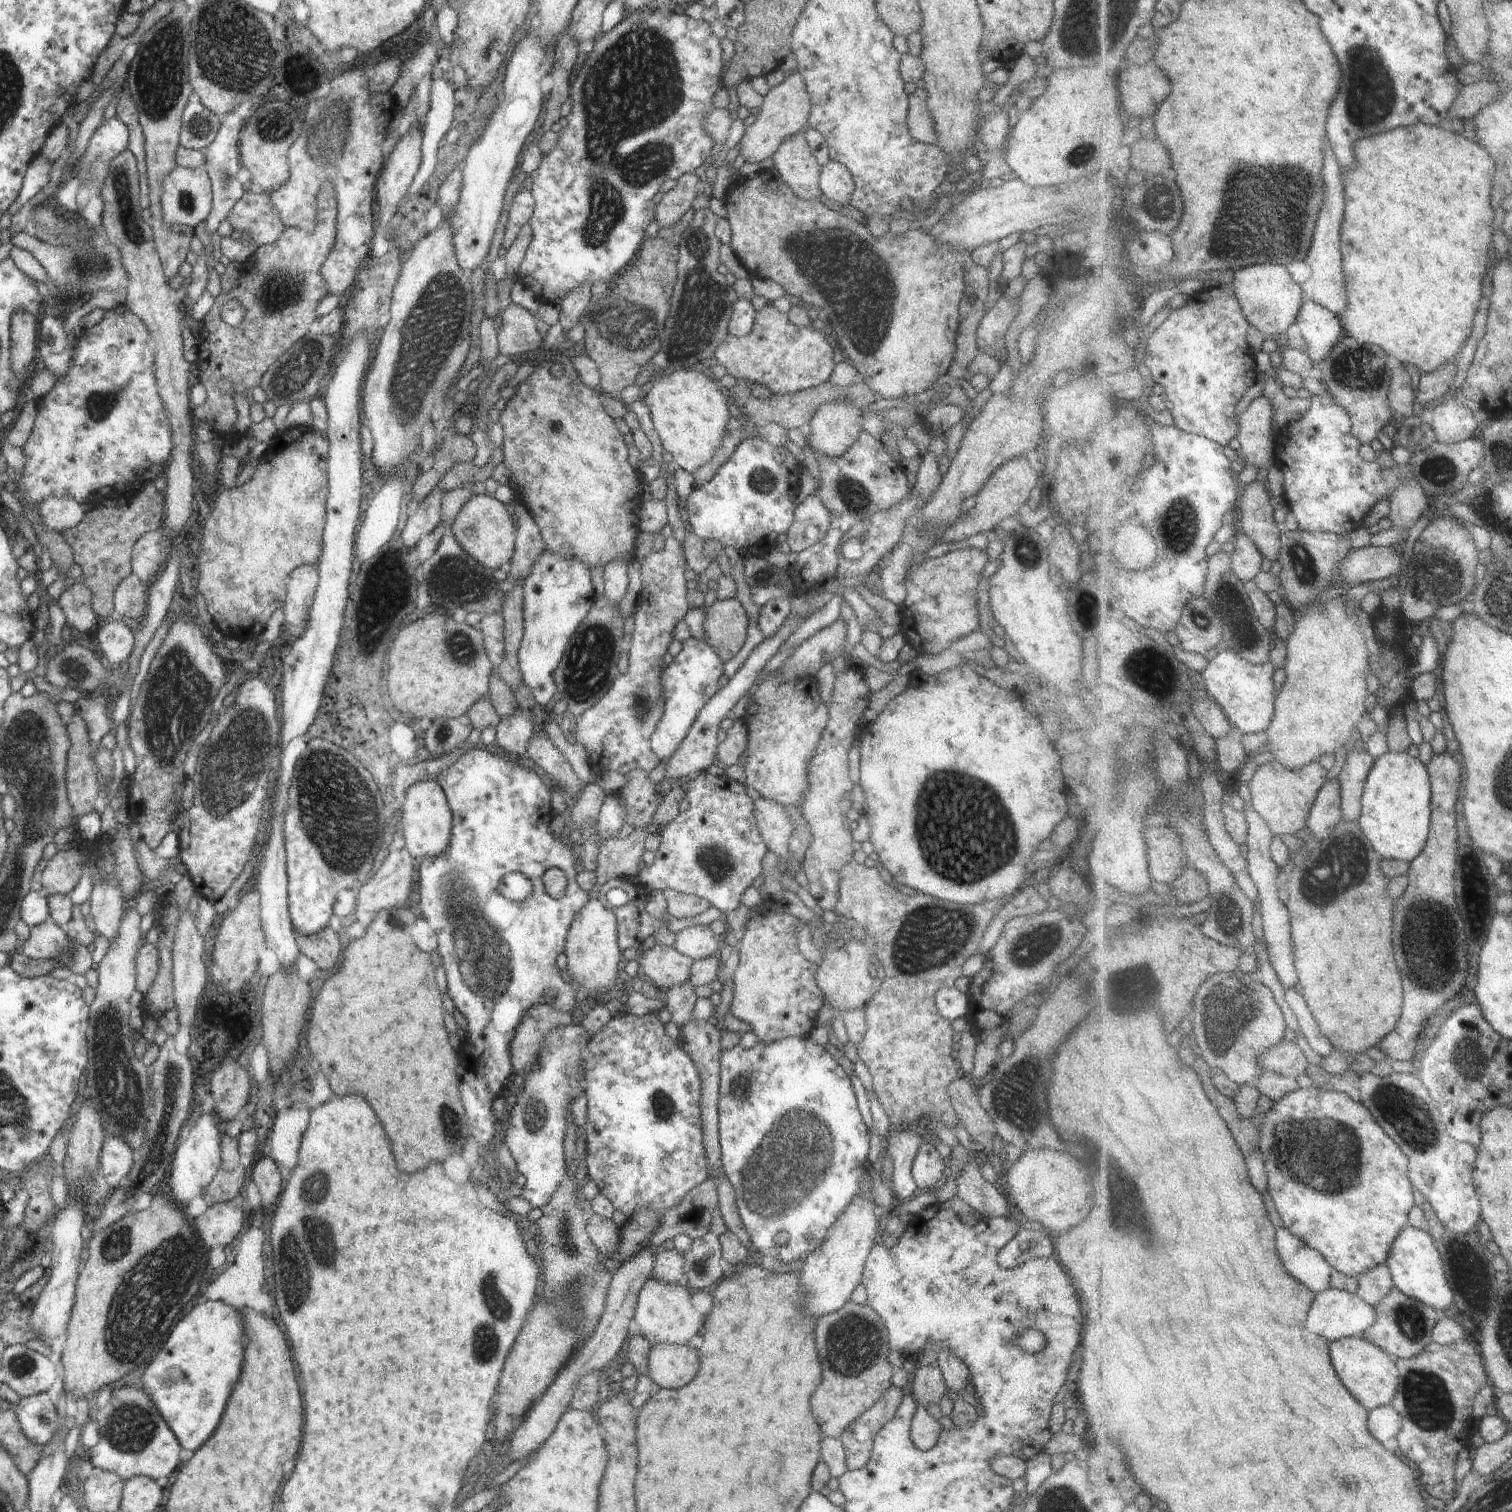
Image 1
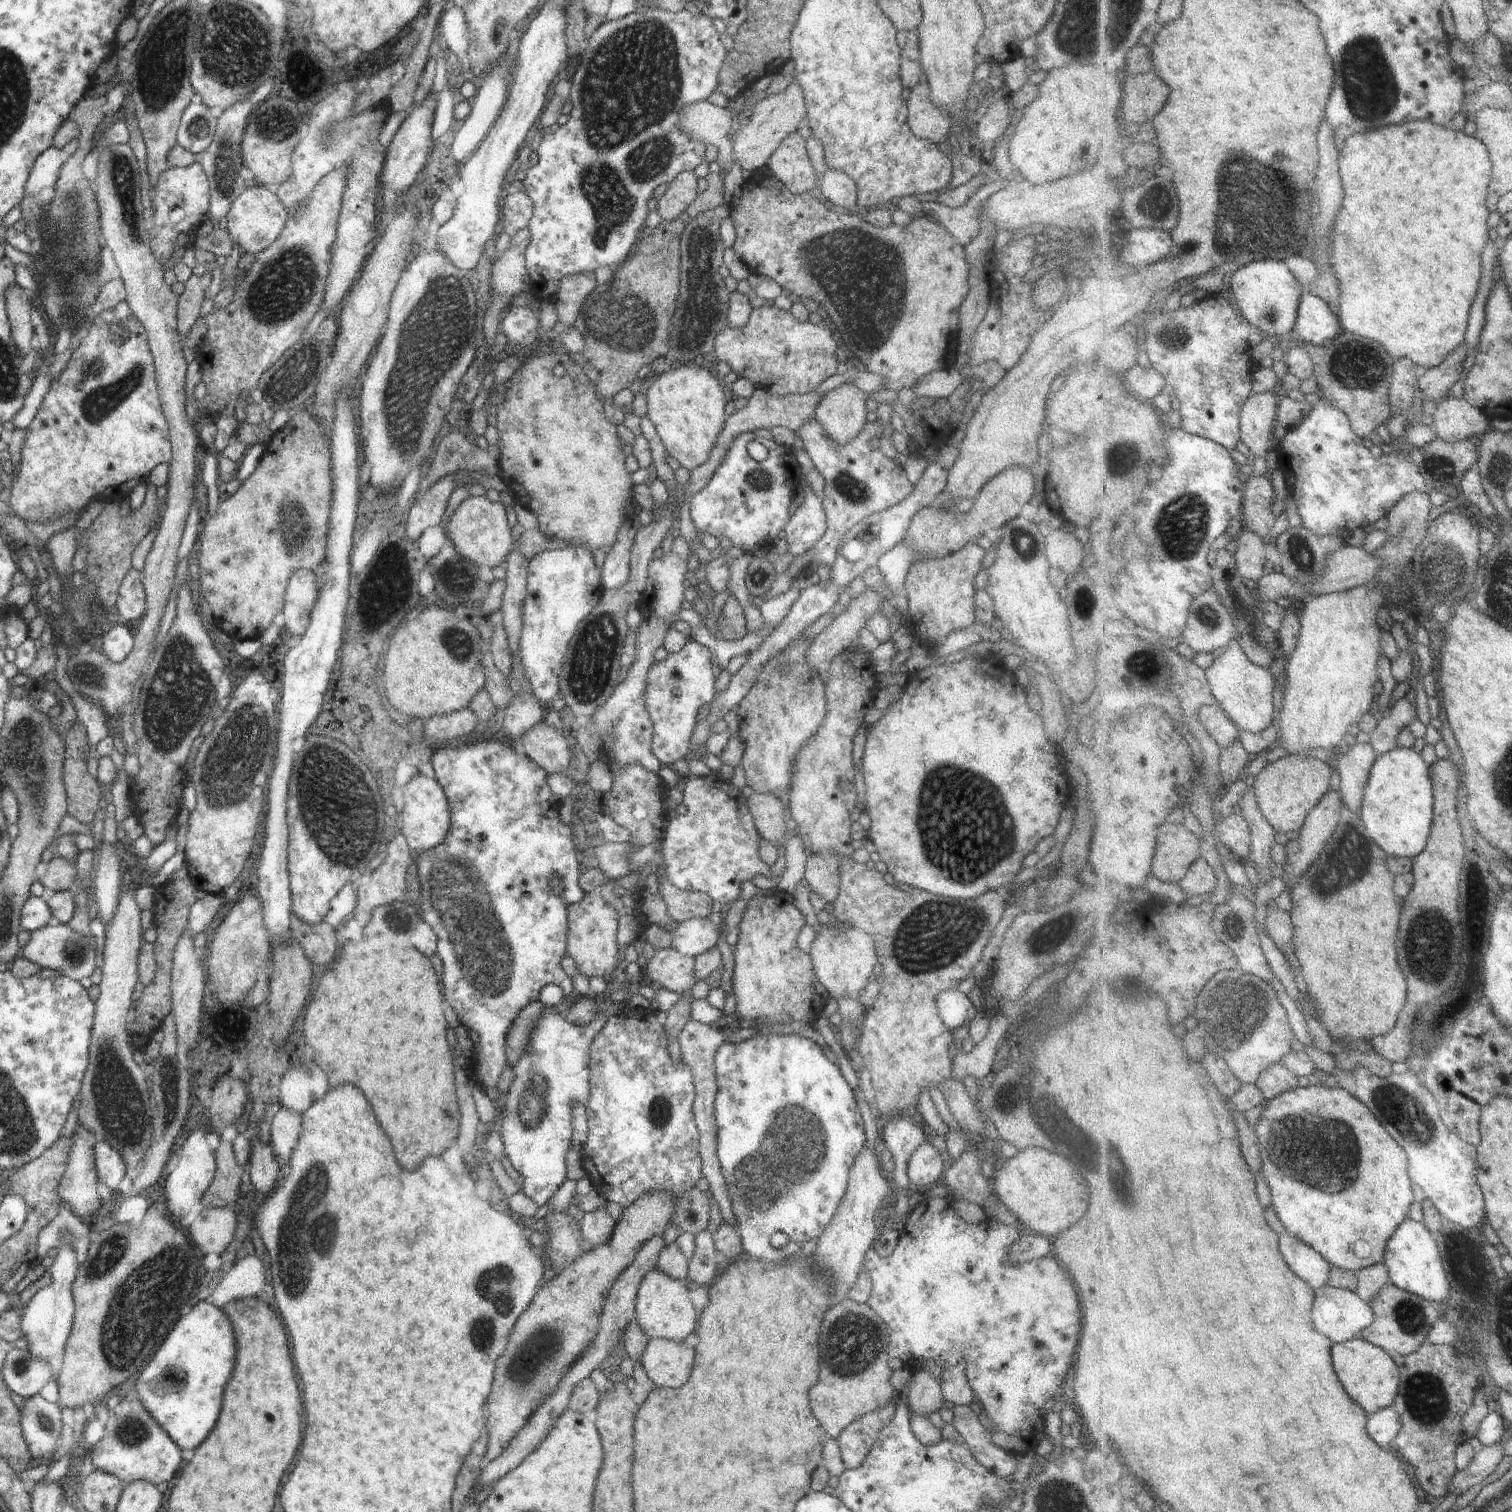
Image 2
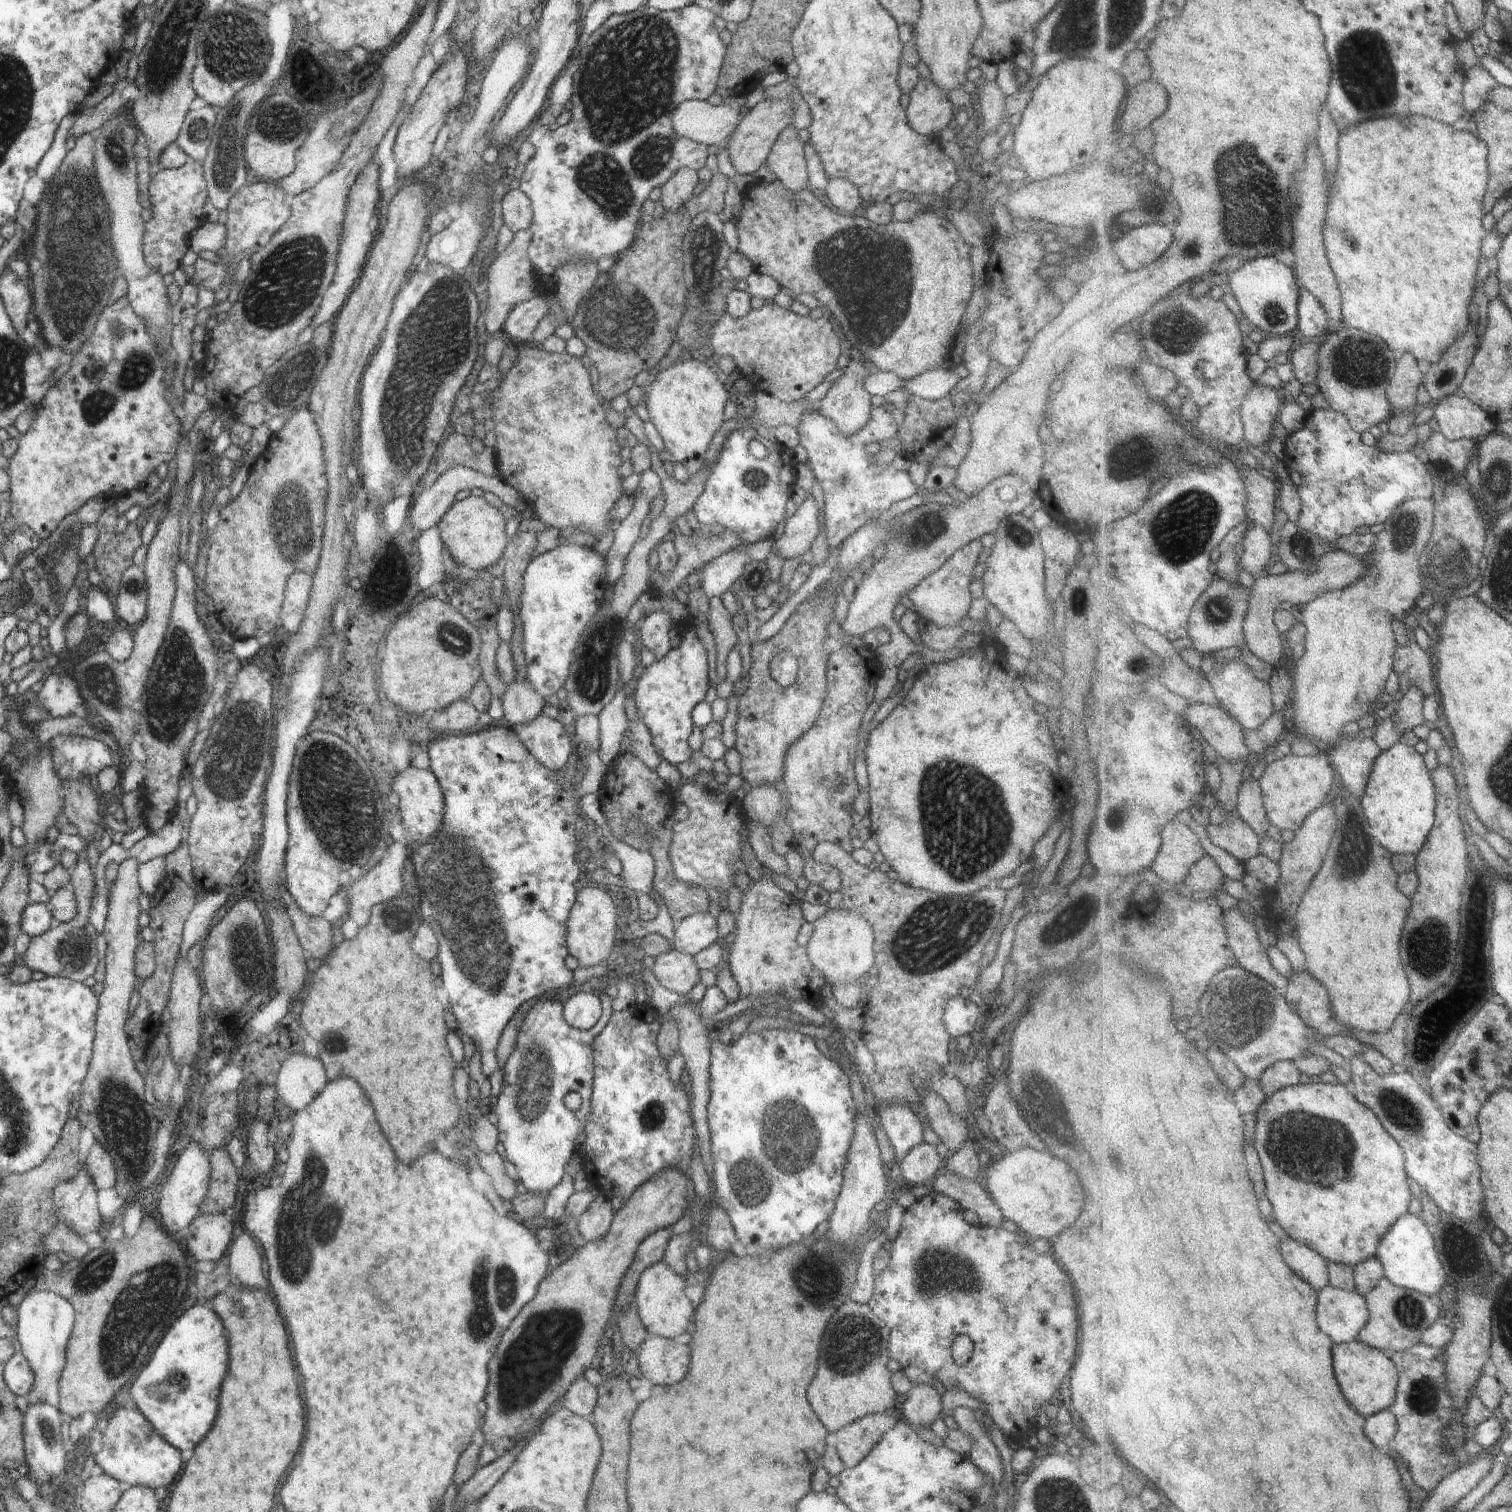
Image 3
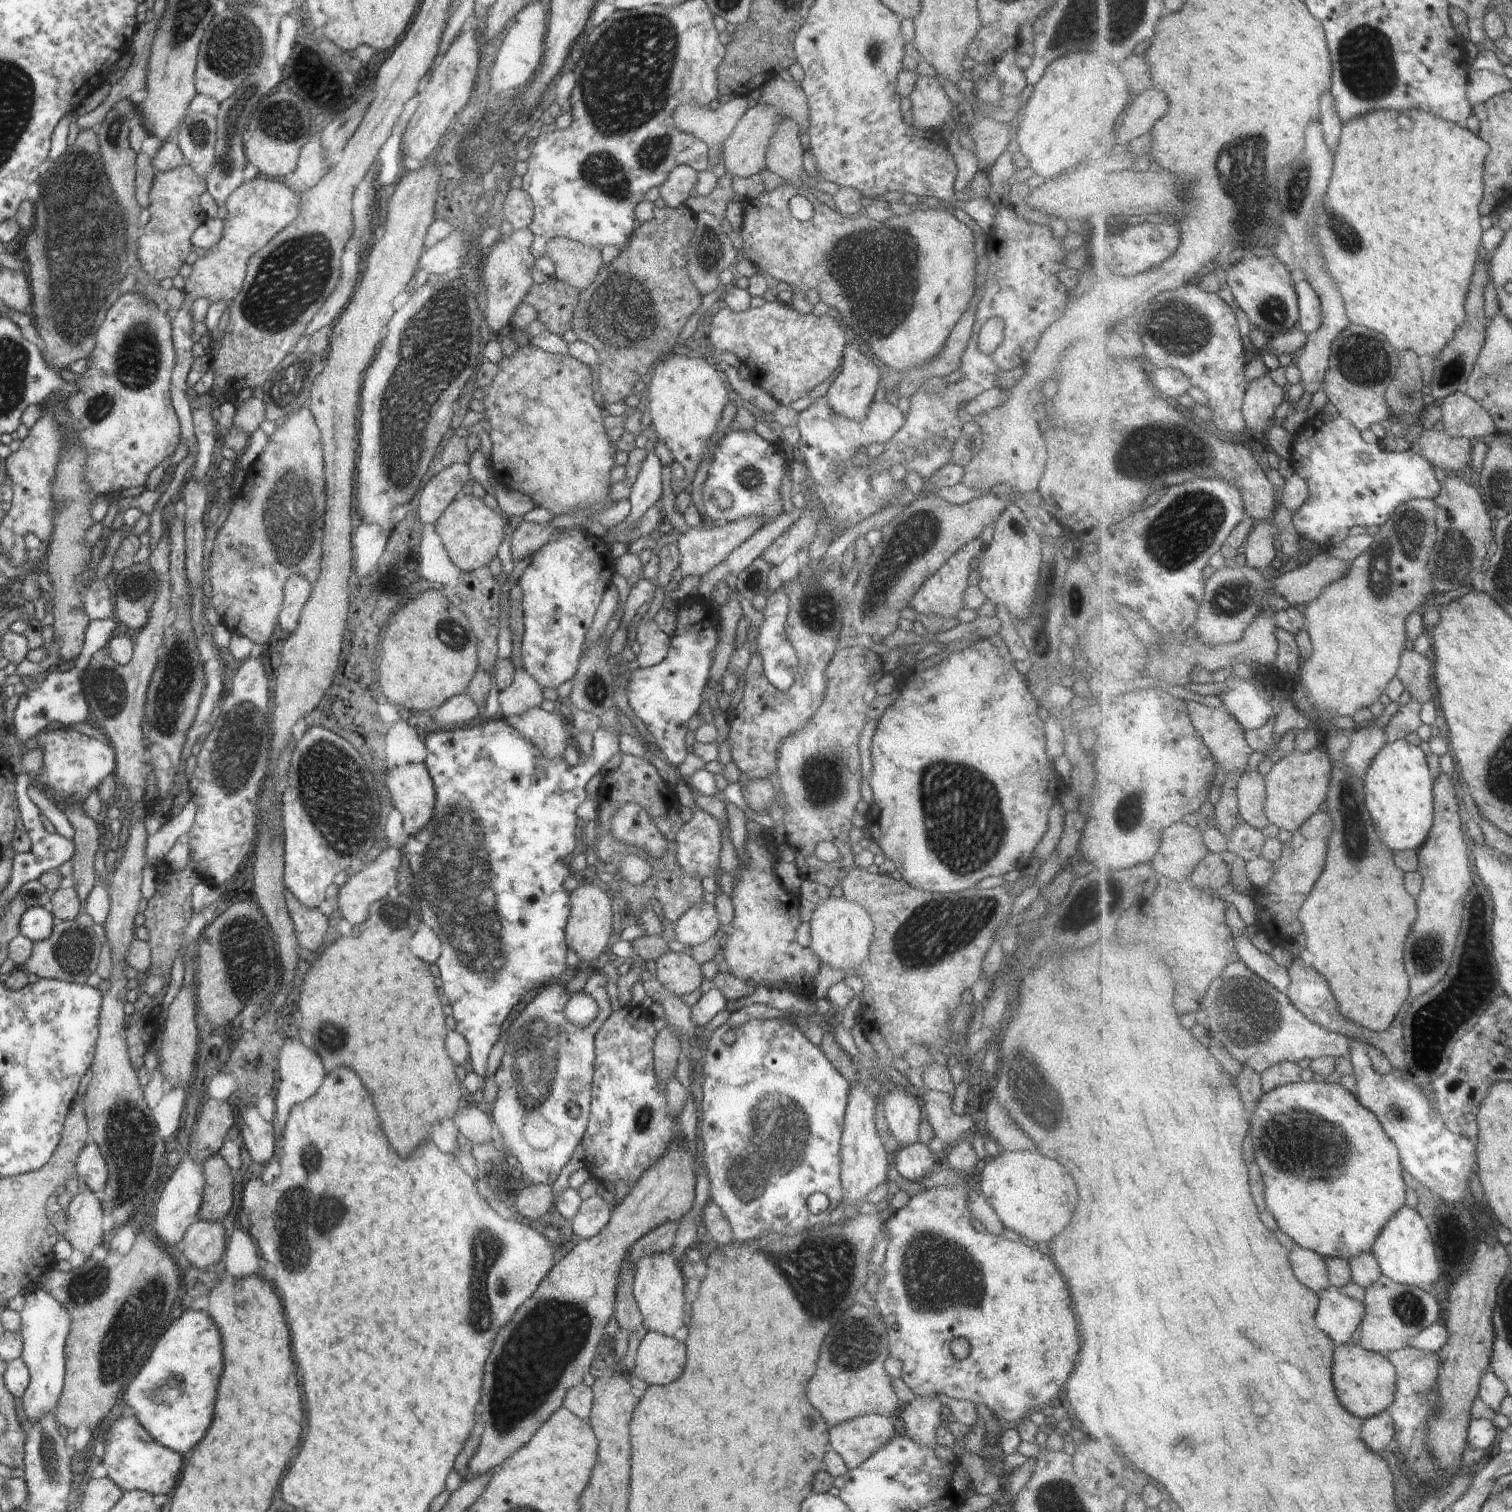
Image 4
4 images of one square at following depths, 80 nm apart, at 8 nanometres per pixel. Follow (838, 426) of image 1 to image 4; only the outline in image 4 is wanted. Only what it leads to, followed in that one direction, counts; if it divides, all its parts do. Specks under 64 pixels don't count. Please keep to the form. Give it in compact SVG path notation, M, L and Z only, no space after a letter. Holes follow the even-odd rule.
M856 341L845 345L841 366L842 370L832 381L826 395L829 407L840 416L862 422L866 418L870 403L874 400L881 374L873 357Z

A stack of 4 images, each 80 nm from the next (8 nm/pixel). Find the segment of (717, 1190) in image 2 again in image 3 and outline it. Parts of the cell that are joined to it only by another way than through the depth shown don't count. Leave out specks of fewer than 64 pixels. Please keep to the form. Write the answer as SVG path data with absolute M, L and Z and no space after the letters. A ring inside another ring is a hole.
M680 1003L672 1006L667 1012L667 1017L676 1023L679 1030L679 1051L685 1060L685 1068L690 1074L691 1087L693 1090L692 1096L692 1117L693 1124L695 1125L695 1131L699 1138L700 1154L705 1166L705 1170L710 1176L710 1180L713 1177L713 1166L711 1163L711 1156L709 1151L709 1144L711 1132L707 1123L707 1104L709 1101L709 1070L710 1066L710 1037L717 1038L716 1034L710 1034L708 1037L708 1030L705 1028L705 1023L698 1018L697 1014L686 1004Z

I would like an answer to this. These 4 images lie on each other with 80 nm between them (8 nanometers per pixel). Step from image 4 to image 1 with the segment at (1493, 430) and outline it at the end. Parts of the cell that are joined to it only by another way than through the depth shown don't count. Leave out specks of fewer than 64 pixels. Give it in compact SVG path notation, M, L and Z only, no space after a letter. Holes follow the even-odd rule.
M1457 397L1450 399L1446 403L1440 403L1431 415L1430 421L1438 440L1446 444L1454 444L1471 439L1476 434L1476 430L1480 430L1484 426L1482 422L1476 419L1476 414Z

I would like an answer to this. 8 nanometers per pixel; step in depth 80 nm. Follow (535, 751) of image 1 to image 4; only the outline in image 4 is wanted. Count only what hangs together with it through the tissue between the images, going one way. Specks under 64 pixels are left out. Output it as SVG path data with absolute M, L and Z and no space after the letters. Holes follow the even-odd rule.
M539 706L504 720L525 736L547 759L564 757L566 743L572 740L572 732L560 721L560 717Z

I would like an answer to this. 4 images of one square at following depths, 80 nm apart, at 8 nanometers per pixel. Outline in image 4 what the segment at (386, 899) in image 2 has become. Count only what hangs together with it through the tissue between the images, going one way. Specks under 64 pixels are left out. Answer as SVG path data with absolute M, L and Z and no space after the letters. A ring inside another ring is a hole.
M388 848L384 850L376 860L372 860L370 864L364 866L364 870L360 870L358 874L354 874L346 884L339 888L339 893L335 898L336 909L340 911L344 920L348 920L352 926L362 924L368 918L368 906L380 898L384 898L388 894L388 890L392 886L396 886L398 882L398 868L400 868L400 854L398 848Z

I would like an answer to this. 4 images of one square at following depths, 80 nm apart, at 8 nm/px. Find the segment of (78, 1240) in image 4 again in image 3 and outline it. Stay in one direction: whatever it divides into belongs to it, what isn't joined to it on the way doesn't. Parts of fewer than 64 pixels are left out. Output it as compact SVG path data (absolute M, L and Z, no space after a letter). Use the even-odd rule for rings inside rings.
M82 1164L71 1181L57 1184L53 1190L56 1218L68 1228L72 1228L78 1236L98 1232L103 1220L98 1213L97 1193L96 1185Z

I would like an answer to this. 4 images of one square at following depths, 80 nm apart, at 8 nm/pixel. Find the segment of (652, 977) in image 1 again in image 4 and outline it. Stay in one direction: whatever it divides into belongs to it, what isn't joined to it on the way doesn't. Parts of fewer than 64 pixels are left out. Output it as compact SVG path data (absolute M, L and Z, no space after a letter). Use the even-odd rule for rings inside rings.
M674 947L667 953L664 953L661 957L655 960L656 974L654 978L660 981L660 984L667 988L670 992L673 992L679 997L684 994L690 994L694 990L698 990L700 983L702 982L703 975L700 972L700 965L694 960L690 951L683 951Z

